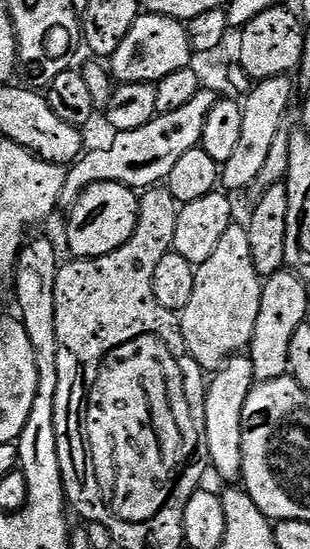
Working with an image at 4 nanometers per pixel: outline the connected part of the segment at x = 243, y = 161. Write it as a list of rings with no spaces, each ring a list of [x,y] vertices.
[[[286,74],[260,78],[242,99],[241,137],[237,139],[237,149],[233,156],[229,156],[229,160],[221,166],[221,186],[224,191],[247,190],[255,186],[261,167],[269,157],[273,139],[277,137],[279,130],[284,129],[283,113],[291,102],[291,80]]]

